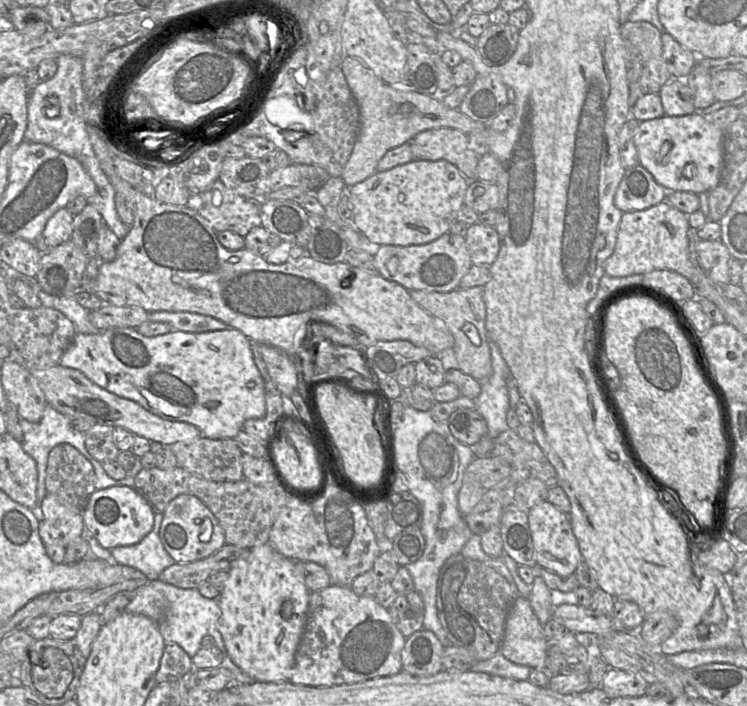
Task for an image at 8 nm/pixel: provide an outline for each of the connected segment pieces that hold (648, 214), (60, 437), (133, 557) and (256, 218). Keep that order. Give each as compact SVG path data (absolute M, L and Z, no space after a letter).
M667 201L644 210L623 212L612 255L604 262L605 274L612 277L625 277L645 274L654 270L672 270L686 277L698 287L696 256L689 241L688 215Z
M47 405L43 412L43 416L38 423L31 423L24 419L20 420L20 428L23 433L21 442L23 450L34 459L38 470L38 484L37 484L37 502L38 505L45 498L47 491L45 488L46 465L49 452L59 444L69 444L76 448L83 456L85 456L93 465L96 481L95 487L97 489L105 489L111 486L127 486L134 488L134 478L132 475L126 475L122 480L115 480L111 478L103 469L101 463L95 459L87 450L85 444L85 432L74 429L71 426L72 417L65 416L56 411L51 406Z
M154 512L153 528L139 543L110 549L115 562L139 570L149 580L157 579L161 572L175 564L175 560L166 552L159 537L162 518L163 513Z
M219 179L207 189L190 194L186 205L205 218L216 232L229 230L245 237L252 228L261 226L262 203L258 199L235 194Z

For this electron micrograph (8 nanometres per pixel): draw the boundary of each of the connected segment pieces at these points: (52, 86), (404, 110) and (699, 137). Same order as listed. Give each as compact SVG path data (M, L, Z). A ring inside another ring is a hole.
M62 54L56 58L56 62L57 71L55 75L48 80L40 80L36 86L29 90L27 128L24 133L24 140L48 145L81 162L96 186L94 195L87 198L88 203L96 207L105 224L122 240L128 234L131 225L123 223L117 214L115 207L116 191L100 167L91 147L84 121L83 58Z
M344 56L339 64L346 82L356 99L360 113L360 130L351 155L342 171L341 178L351 187L376 173L376 168L385 153L408 143L418 133L434 128L454 128L467 136L484 131L483 123L474 121L458 109L451 109L426 94L403 91L378 78L359 59Z
M700 113L663 115L660 118L640 121L633 136L639 165L648 170L667 191L707 193L720 181L723 167L723 130L707 121ZM665 142L670 143L670 150L661 157L661 147Z

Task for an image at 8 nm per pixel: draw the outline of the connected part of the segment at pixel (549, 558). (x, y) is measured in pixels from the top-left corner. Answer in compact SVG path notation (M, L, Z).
M548 501L532 507L527 516L536 564L560 576L574 574L583 557L569 516Z

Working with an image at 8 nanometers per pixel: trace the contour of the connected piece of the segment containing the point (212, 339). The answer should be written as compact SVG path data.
M231 326L202 333L174 330L150 337L142 335L135 327L111 327L94 334L77 333L61 357L60 365L82 372L101 388L133 400L161 418L196 426L205 438L234 439L247 420L266 414L265 383L254 362L251 341Z

